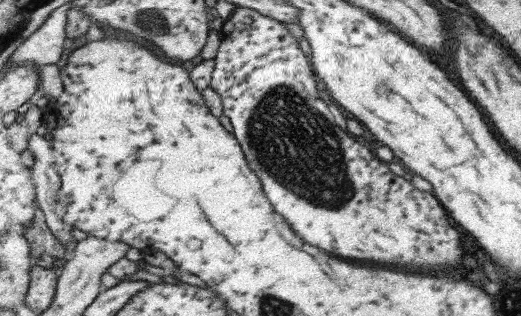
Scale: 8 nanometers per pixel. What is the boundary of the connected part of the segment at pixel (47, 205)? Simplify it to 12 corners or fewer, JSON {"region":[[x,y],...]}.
{"region":[[30,135],[27,150],[36,202],[50,233],[70,258],[76,242],[60,219],[60,179],[47,141]]}

